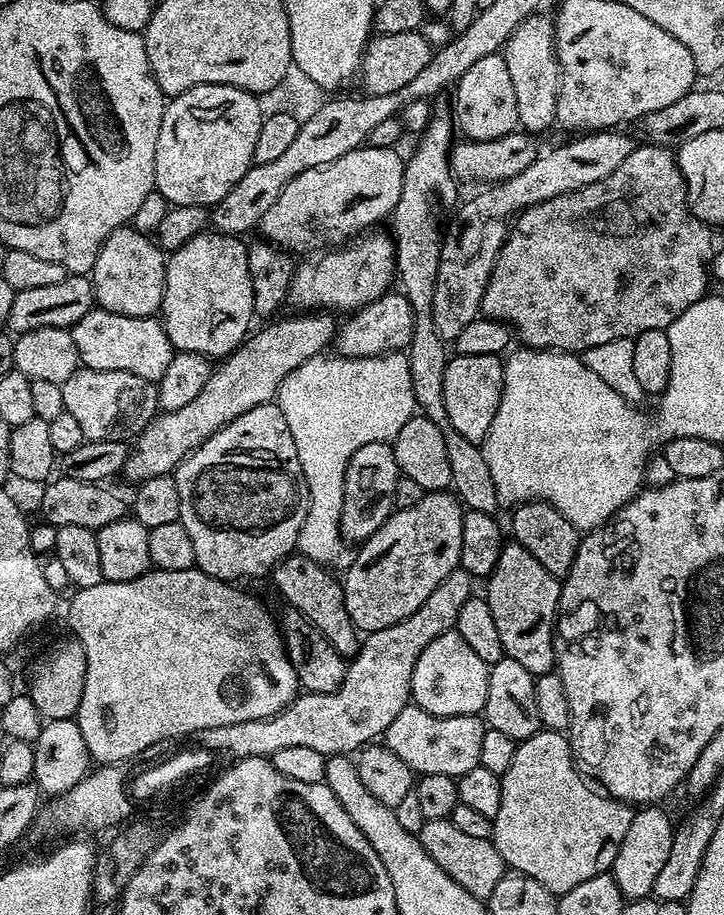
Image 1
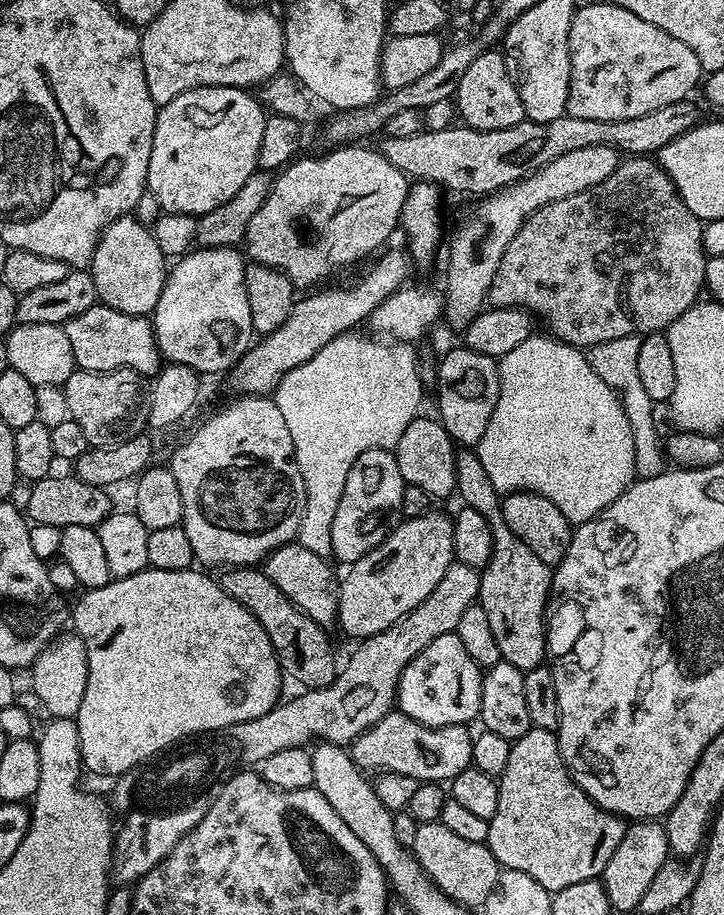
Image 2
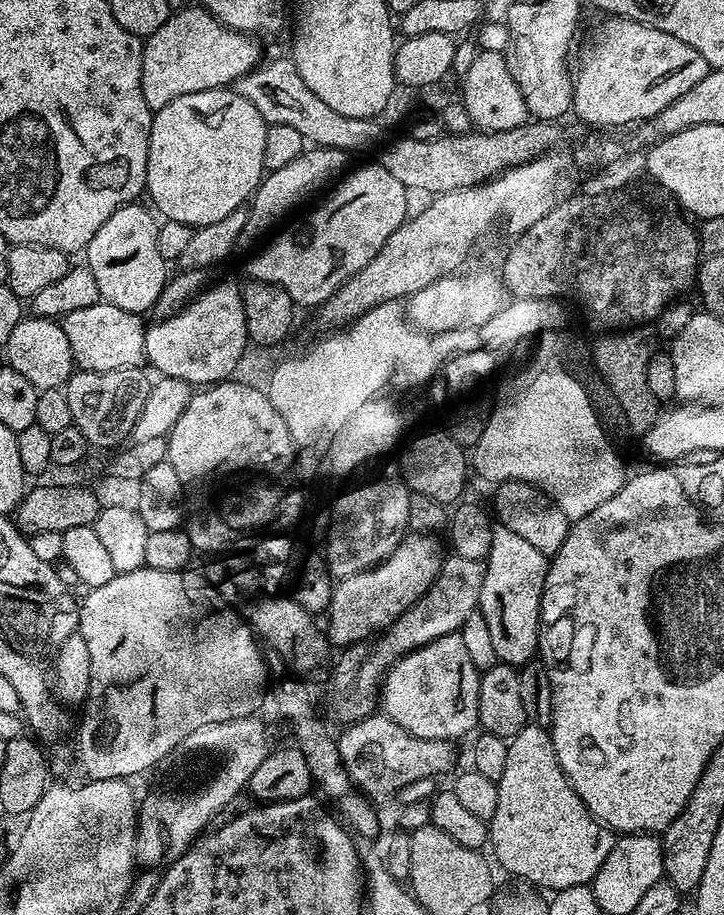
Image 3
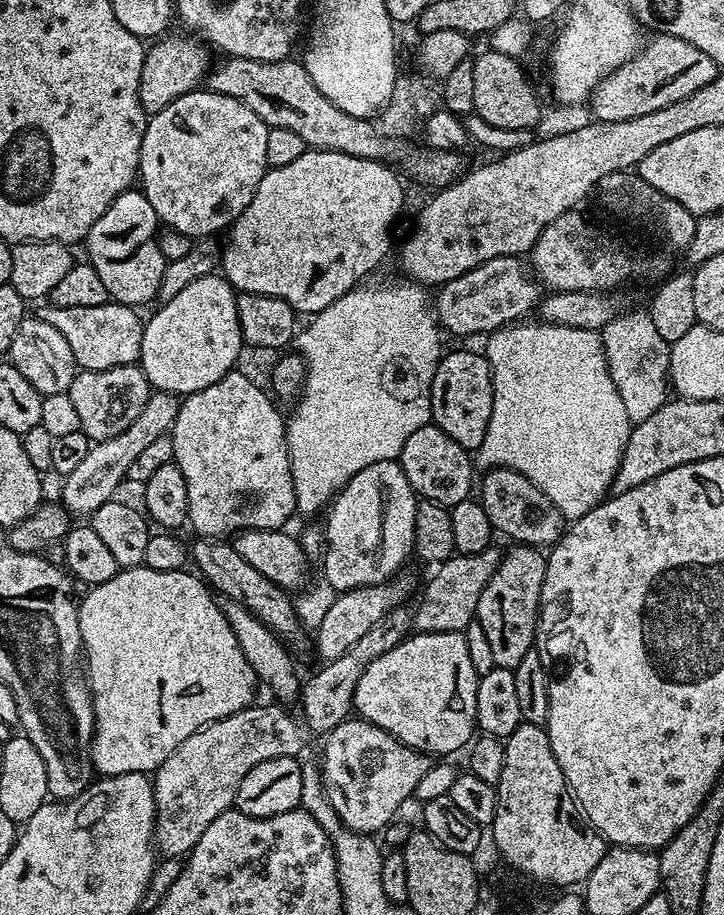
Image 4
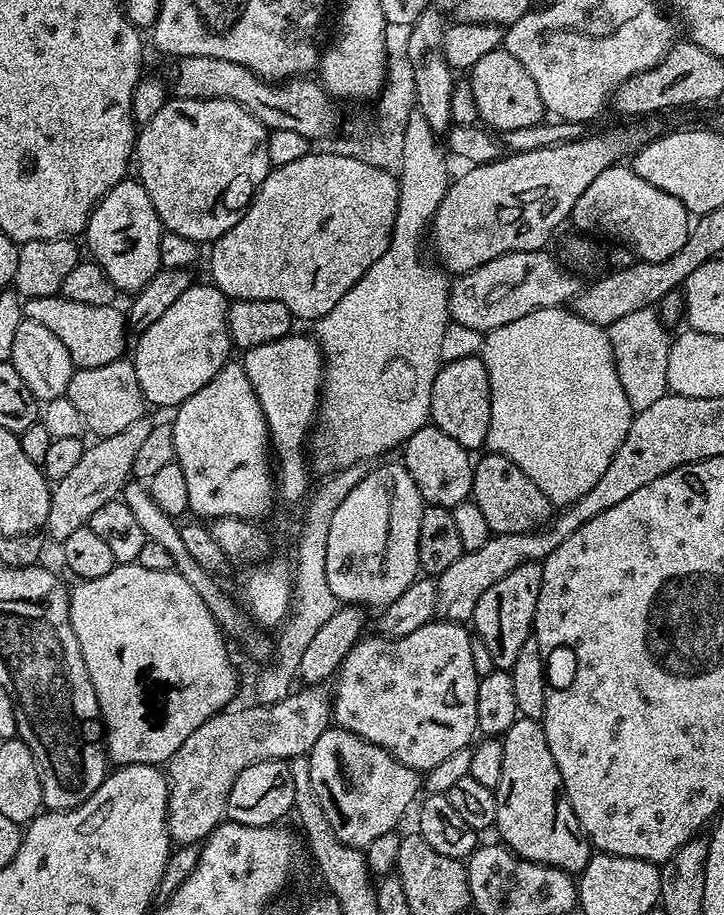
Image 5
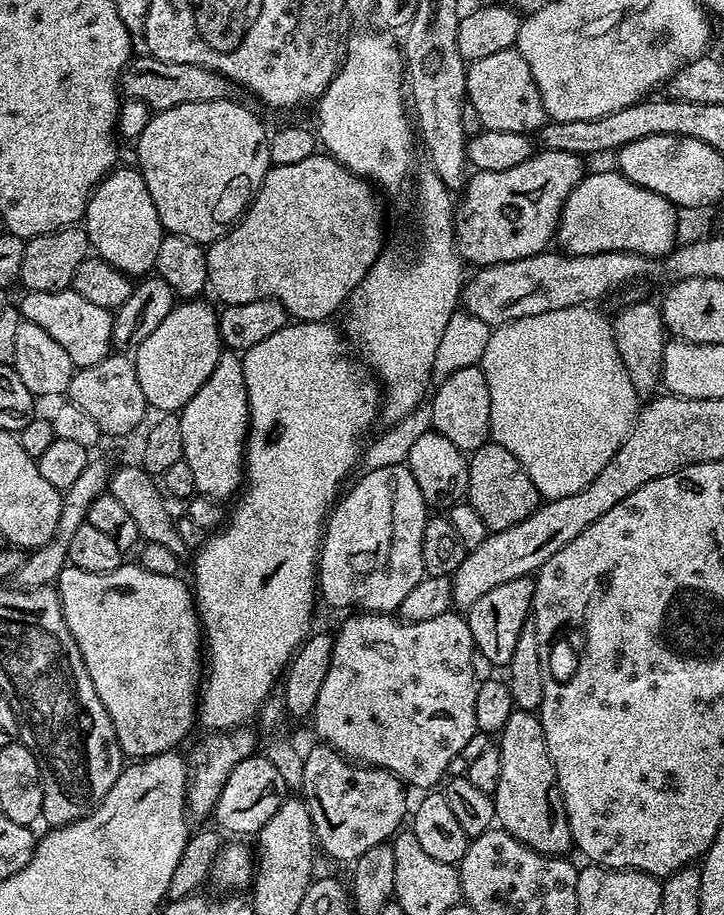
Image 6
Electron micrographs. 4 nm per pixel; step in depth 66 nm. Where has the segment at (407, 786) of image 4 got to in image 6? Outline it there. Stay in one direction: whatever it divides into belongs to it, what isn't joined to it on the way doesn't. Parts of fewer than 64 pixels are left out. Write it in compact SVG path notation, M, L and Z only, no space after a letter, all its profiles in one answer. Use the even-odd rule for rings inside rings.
M317 743L317 748L307 750L304 756L305 770L302 773L302 796L308 801L308 809L312 815L312 826L316 830L316 839L320 850L334 860L348 860L355 862L370 846L378 846L391 841L396 833L401 831L400 819L407 817L410 804L404 801L405 785L400 777L385 768L365 766L353 762L346 756L341 756L334 748L327 744Z

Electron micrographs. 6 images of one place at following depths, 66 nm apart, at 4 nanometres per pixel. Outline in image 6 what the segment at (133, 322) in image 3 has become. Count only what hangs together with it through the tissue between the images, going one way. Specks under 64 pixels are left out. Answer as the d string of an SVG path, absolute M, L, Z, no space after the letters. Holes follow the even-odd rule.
M71 290L62 292L30 292L25 291L24 297L18 301L20 315L25 320L34 322L34 326L42 326L66 355L70 357L73 369L94 366L102 362L113 351L112 321L113 313L102 306L94 306L82 294Z

